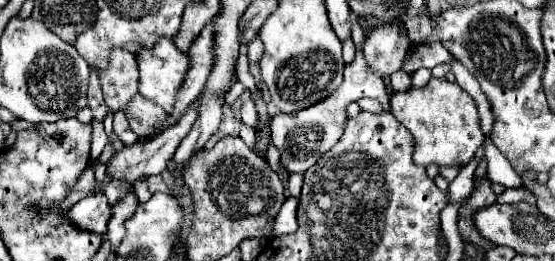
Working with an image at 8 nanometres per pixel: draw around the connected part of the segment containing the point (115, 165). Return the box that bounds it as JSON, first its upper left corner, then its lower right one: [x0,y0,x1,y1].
[106,91,204,183]

